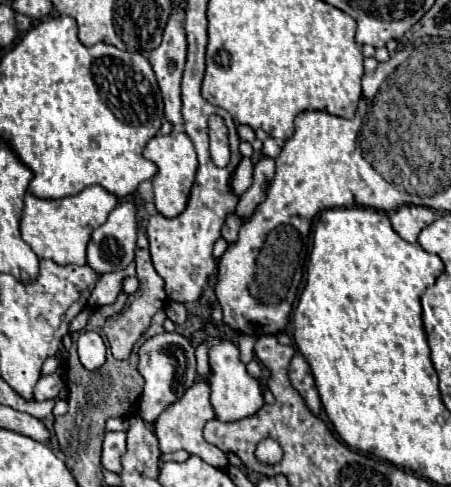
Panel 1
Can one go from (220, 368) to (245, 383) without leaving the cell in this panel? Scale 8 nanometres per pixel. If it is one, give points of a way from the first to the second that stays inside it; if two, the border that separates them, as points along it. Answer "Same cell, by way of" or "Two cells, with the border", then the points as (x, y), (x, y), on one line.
Same cell, by way of (233, 373)

